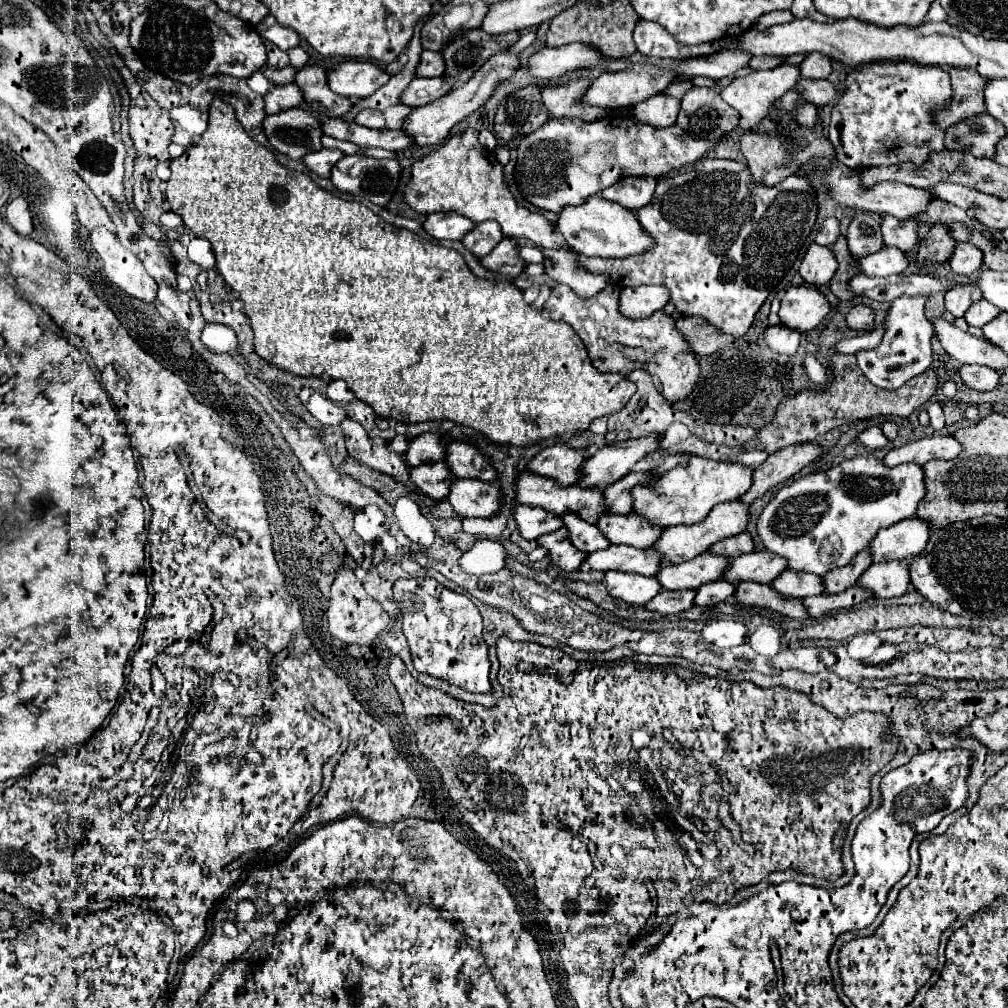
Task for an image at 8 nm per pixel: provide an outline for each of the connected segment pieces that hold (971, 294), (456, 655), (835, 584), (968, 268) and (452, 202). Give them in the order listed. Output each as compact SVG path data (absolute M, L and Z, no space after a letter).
M952 288L946 292L946 310L958 318L964 316L964 312L980 300L982 296L976 292L976 288Z
M402 578L394 584L394 600L402 612L402 630L418 672L468 692L492 692L488 646L482 638L482 616L470 598L444 588L434 578Z
M864 550L856 554L856 560L852 560L852 564L844 568L834 568L832 572L828 572L828 576L824 576L824 594L838 594L854 586L862 576L862 572L870 568L870 564L872 564L872 558L868 556L868 550Z
M956 244L952 256L948 258L952 272L970 276L982 266L982 252L972 244Z
M466 128L462 134L452 136L440 148L412 164L412 176L404 188L404 202L418 214L456 212L470 218L474 224L494 220L502 226L504 236L528 238L538 248L568 248L554 222L546 220L540 212L530 212L516 204L504 182L502 164L496 160L494 152L480 146L474 128Z

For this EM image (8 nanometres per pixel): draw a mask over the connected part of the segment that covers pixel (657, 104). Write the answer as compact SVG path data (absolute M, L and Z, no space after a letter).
M658 94L652 96L636 106L632 106L632 114L642 122L656 128L666 128L676 122L676 116L680 112L680 100L674 96Z

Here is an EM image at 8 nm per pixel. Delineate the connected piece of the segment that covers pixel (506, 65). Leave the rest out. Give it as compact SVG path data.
M500 52L498 56L492 56L484 64L484 68L480 68L480 72L476 72L476 76L472 76L472 80L468 80L468 84L464 84L460 88L452 88L446 96L438 98L436 102L428 104L428 106L412 108L412 112L402 122L402 132L406 132L408 138L412 138L412 142L416 146L434 146L434 144L440 144L448 136L450 128L454 124L458 124L460 120L464 120L466 116L470 116L474 110L478 110L490 98L490 94L496 88L496 84L502 82L502 80L512 78L518 66L520 66L520 60L514 54Z

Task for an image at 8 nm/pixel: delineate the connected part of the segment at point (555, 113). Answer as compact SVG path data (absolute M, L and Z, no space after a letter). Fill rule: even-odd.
M578 80L578 82L568 82L558 88L546 88L542 90L542 100L544 106L548 108L550 118L580 118L580 120L596 120L606 114L602 108L588 108L580 104L580 94L588 82Z

